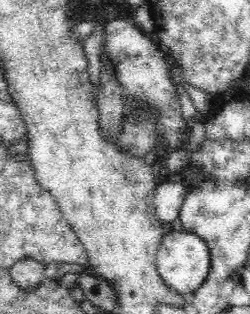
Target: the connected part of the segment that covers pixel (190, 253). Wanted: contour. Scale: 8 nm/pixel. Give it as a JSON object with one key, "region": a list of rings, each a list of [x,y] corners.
{"region":[[[172,230],[164,235],[156,254],[156,267],[164,283],[181,294],[194,293],[205,282],[211,268],[211,251],[200,236]]]}

